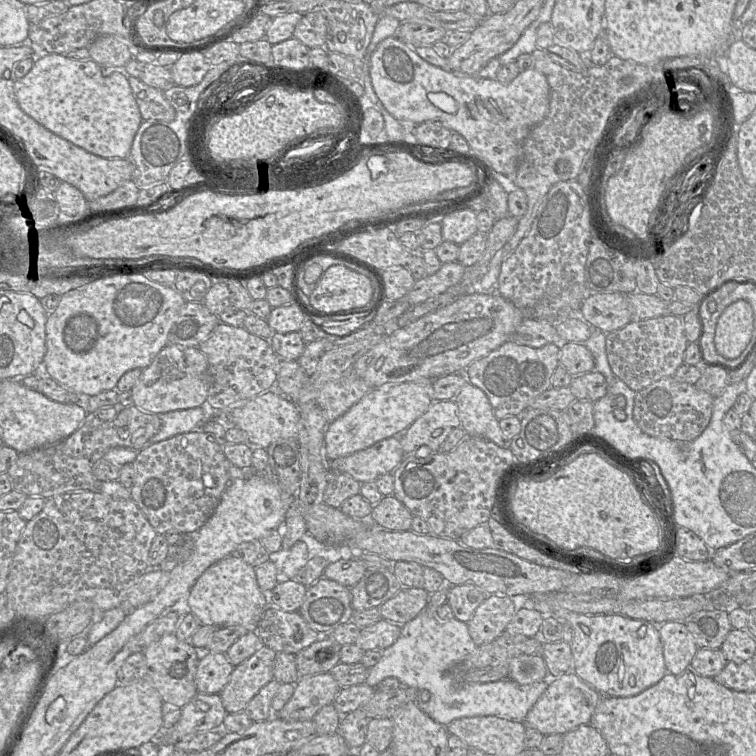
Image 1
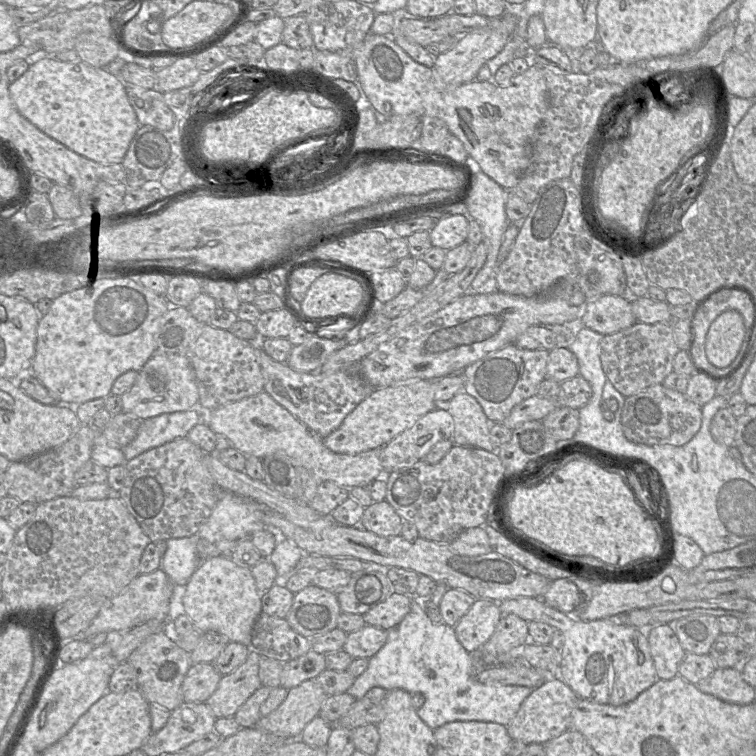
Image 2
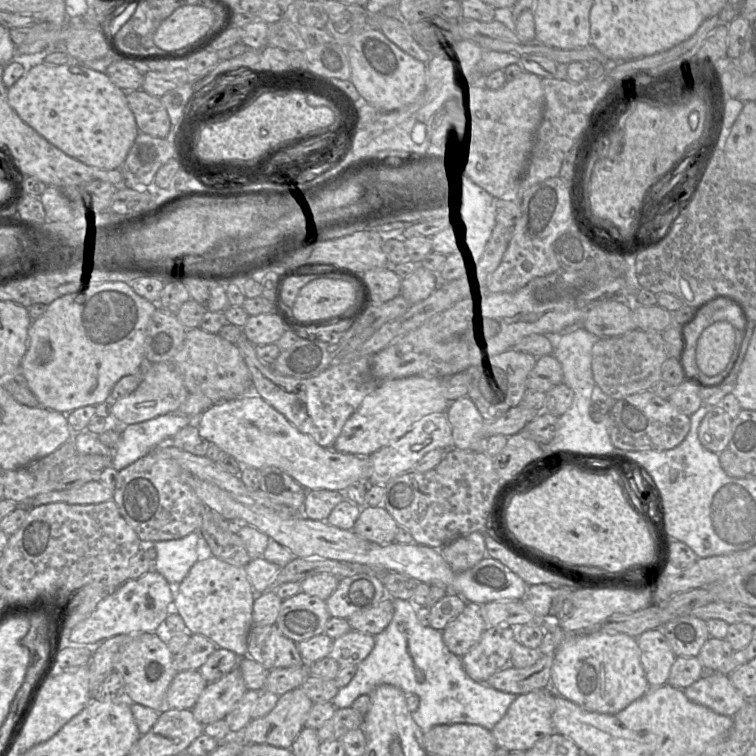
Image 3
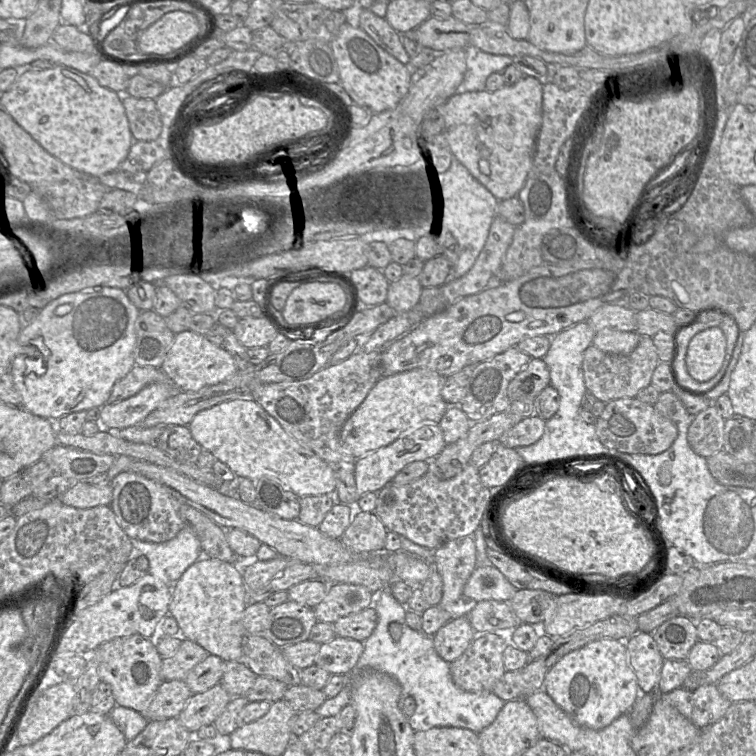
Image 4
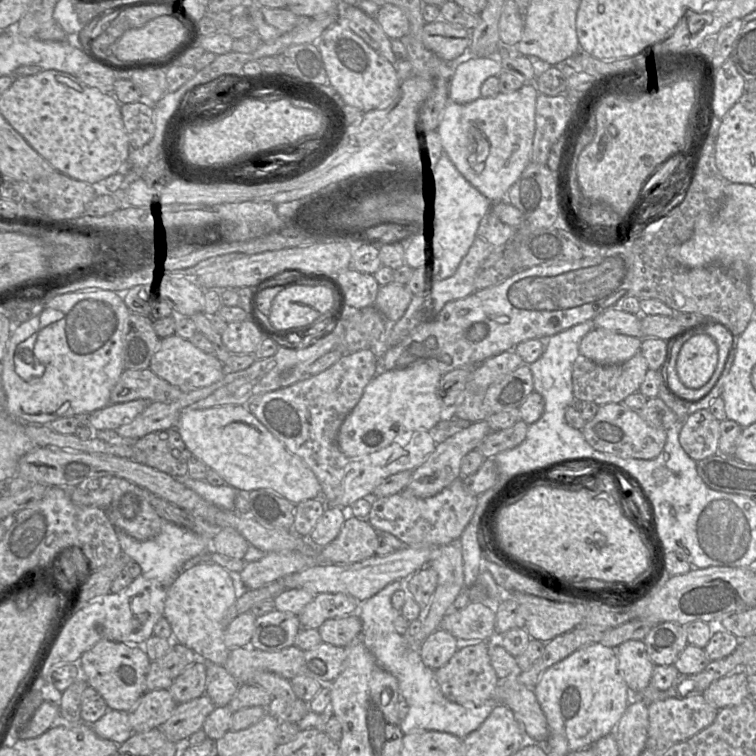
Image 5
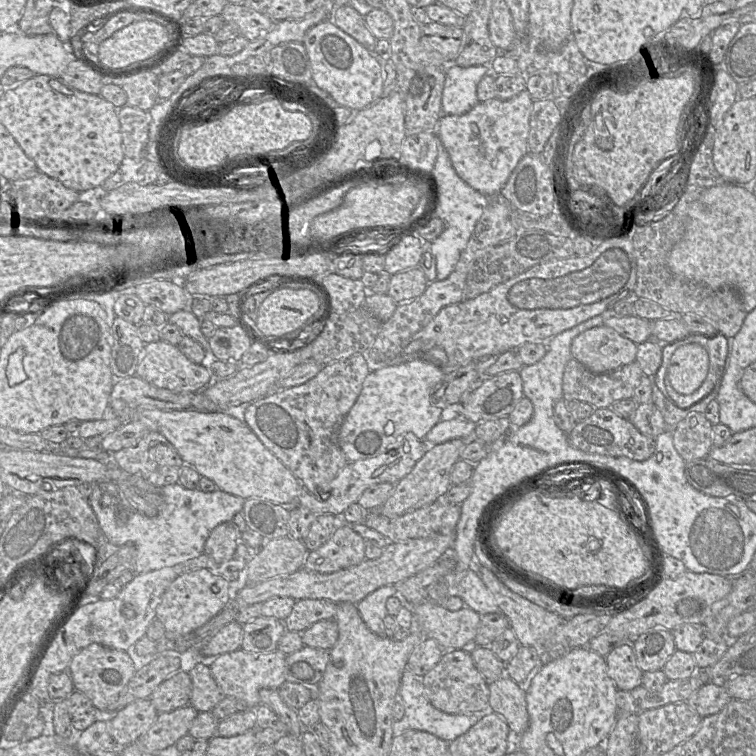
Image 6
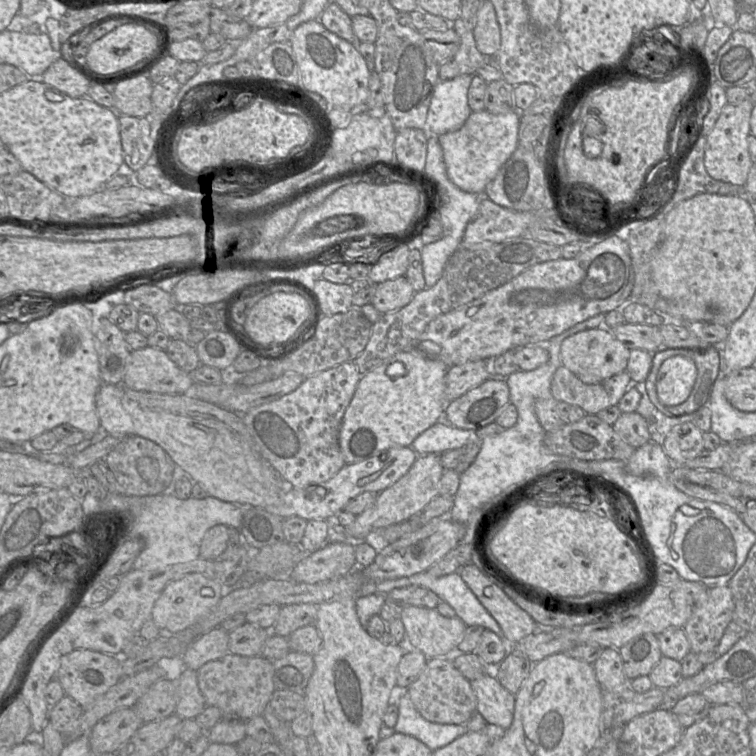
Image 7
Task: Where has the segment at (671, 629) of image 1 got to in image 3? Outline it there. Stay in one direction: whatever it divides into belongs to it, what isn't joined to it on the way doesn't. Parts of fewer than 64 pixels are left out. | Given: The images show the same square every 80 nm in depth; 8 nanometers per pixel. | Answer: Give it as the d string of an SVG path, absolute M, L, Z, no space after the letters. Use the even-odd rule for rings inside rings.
M661 628L644 631L637 638L641 663L650 687L667 683L677 656Z

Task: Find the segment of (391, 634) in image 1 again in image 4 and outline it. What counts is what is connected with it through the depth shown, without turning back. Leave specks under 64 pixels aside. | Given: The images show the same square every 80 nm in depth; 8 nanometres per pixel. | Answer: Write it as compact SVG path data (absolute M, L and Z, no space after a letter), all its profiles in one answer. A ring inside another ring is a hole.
M336 637L321 645L314 664L331 675L352 673L363 651L362 641Z

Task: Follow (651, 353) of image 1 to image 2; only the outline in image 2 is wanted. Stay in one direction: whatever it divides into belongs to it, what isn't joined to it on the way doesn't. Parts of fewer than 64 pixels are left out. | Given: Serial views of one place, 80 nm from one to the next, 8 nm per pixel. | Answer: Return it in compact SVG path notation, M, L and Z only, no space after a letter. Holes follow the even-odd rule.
M640 323L610 335L604 335L600 342L600 361L602 369L625 398L655 384L661 384L673 371L673 361L679 348L675 343L670 323Z

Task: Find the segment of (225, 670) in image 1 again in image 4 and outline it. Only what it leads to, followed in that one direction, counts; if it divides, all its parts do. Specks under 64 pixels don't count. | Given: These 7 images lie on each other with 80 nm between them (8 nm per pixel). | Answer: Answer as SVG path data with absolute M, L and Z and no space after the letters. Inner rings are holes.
M184 680L163 681L148 707L141 713L149 722L177 717L192 695Z

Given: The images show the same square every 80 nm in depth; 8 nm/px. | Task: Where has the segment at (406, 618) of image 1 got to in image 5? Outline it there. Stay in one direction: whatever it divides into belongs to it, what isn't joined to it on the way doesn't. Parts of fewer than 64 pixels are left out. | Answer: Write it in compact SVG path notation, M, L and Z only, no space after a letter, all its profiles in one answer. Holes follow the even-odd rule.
M356 612L345 617L326 620L317 630L322 643L347 646L357 638L361 638L362 622Z

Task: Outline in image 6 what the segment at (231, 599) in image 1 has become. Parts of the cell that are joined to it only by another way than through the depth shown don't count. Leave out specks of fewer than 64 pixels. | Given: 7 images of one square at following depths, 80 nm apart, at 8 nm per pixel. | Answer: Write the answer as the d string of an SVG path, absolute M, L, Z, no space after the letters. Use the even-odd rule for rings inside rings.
M196 569L178 576L166 589L156 608L156 618L162 622L166 632L186 635L204 625L220 613L231 602L231 583L224 577L207 569Z

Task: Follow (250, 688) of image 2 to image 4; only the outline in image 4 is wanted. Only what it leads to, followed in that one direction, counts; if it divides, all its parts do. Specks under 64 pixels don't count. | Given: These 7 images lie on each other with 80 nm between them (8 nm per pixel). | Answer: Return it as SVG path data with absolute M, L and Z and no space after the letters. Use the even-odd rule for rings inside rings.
M218 683L205 692L193 694L177 719L186 729L195 733L201 727L213 724L232 699Z

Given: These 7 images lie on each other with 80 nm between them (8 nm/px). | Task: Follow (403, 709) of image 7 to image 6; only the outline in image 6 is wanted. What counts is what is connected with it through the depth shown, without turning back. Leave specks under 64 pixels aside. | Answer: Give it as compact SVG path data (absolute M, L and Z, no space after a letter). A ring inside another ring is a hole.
M407 668L402 674L398 694L403 702L405 713L401 720L393 723L394 736L408 730L419 730L451 742L468 732L486 714L486 712L475 712L471 715L453 715L436 709L425 696L423 676L418 676Z

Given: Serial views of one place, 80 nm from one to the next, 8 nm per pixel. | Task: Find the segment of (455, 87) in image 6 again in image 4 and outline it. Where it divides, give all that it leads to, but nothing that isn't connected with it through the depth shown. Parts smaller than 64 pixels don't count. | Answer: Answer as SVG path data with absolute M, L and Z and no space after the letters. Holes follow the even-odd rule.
M471 45L465 48L465 52L466 72L456 94L485 90L486 80L492 73L502 73L513 63L510 56L485 53Z

